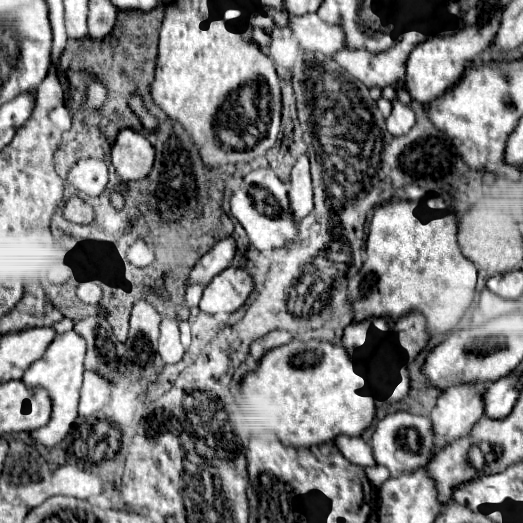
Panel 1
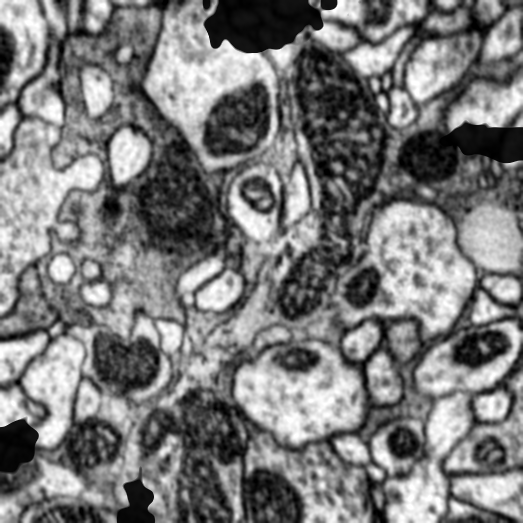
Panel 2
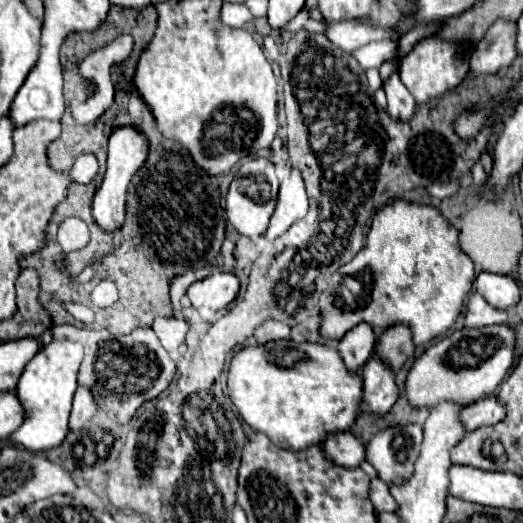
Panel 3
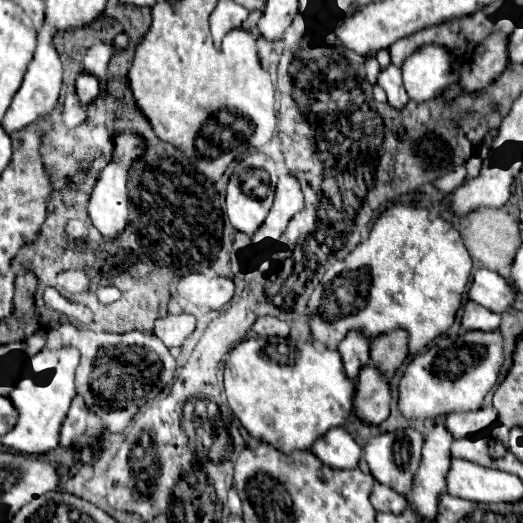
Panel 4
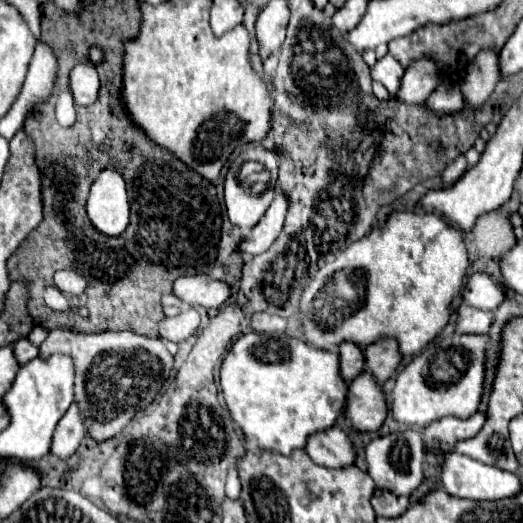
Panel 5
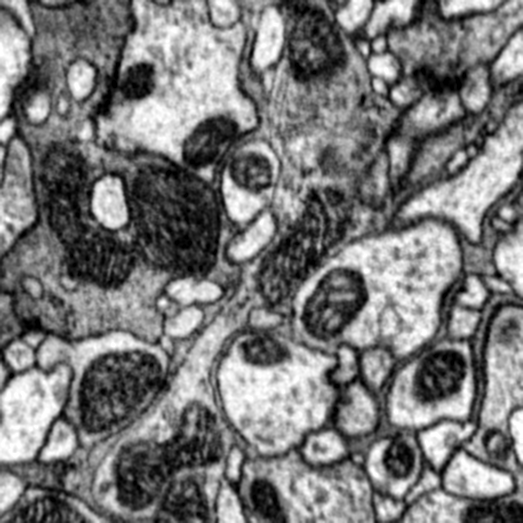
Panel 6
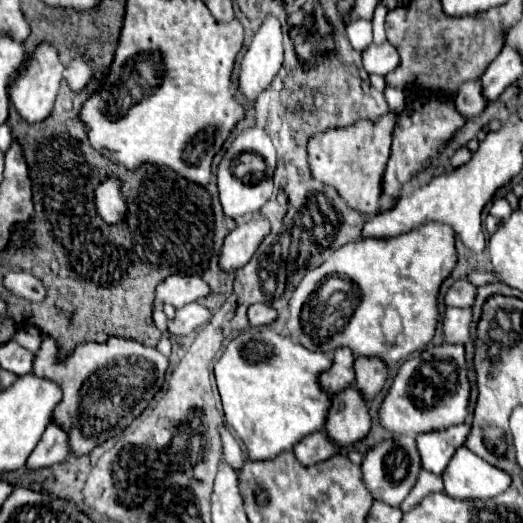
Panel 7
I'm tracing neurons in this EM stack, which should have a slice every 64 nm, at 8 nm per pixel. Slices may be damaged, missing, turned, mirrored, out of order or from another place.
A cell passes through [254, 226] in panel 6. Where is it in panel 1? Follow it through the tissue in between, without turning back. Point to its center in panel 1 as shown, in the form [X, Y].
[301, 188]

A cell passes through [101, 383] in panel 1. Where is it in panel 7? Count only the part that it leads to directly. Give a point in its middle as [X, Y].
[54, 448]

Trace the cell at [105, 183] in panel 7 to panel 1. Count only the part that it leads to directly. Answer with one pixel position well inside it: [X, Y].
[132, 155]

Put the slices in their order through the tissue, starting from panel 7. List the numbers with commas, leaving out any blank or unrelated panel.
7, 6, 5, 4, 3, 2, 1

